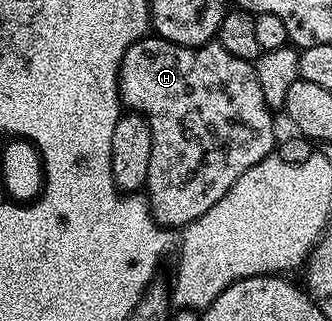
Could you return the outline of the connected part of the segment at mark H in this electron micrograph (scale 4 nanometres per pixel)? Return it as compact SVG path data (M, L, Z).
M148 35L133 43L129 51L121 59L119 68L119 100L130 112L139 113L147 120L153 135L153 155L149 155L149 175L145 186L145 196L147 204L151 207L151 214L157 224L172 231L182 230L184 225L193 223L205 215L205 211L216 208L219 202L226 198L229 187L249 171L257 163L261 163L266 157L272 156L277 149L277 136L275 137L275 121L273 111L265 103L265 95L261 95L261 83L257 83L257 71L252 62L245 59L237 59L237 55L225 51L218 43L208 43L198 47L189 45L178 45L172 41L167 41L158 35Z

